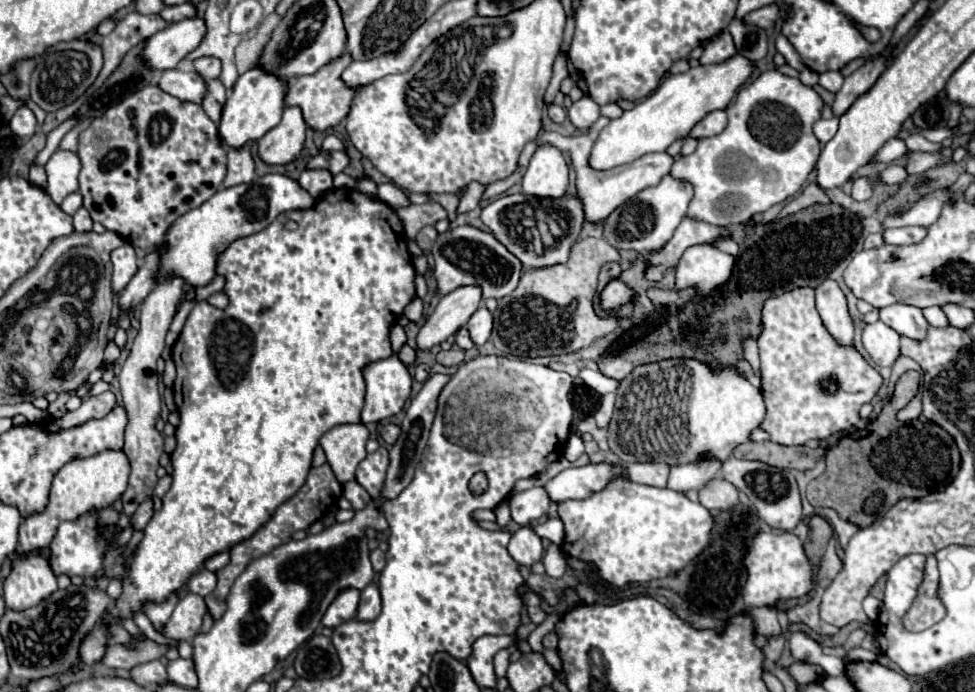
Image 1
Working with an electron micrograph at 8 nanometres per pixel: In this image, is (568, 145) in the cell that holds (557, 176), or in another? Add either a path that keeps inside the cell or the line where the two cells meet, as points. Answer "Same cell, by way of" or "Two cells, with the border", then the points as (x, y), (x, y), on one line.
Two cells, with the border (520, 185), (524, 171), (527, 169), (531, 158), (533, 158), (533, 154), (541, 146), (549, 145), (558, 148), (567, 155), (569, 161)

